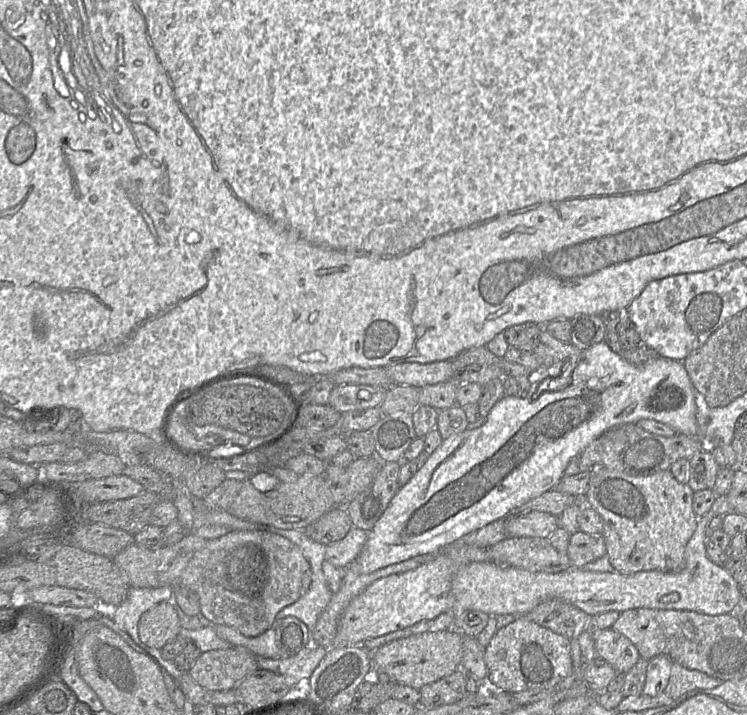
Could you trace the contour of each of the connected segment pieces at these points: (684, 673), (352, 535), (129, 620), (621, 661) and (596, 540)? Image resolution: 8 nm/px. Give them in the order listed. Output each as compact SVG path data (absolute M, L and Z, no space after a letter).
M673 662L667 686L663 693L673 699L697 689L712 689L721 685L723 681L710 677L700 671L687 669Z
M352 526L343 539L326 545L325 559L337 567L348 567L362 550L367 540L368 532Z
M170 586L158 588L130 587L125 601L110 610L107 615L121 630L127 632L137 645L151 655L151 651L146 649L146 645L140 640L138 635L140 617L156 604L173 600L173 588Z
M612 628L596 632L592 639L597 657L608 662L617 673L627 673L640 659L634 644Z
M580 530L570 535L567 548L570 568L583 568L606 555L606 546L602 534L588 534Z

